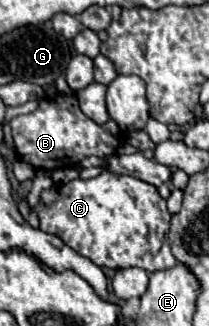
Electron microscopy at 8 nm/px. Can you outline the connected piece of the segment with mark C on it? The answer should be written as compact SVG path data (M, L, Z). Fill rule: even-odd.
M102 172L90 180L76 178L62 186L52 186L40 194L32 212L38 214L42 232L58 236L66 246L100 268L138 266L146 272L156 272L176 264L168 244L170 212L166 200L152 184L134 176Z

